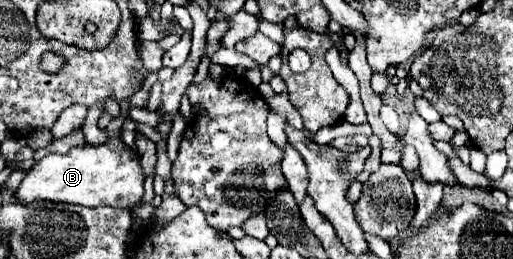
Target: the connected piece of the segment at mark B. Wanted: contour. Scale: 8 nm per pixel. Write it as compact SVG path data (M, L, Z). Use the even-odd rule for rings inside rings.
M110 139L100 147L80 145L66 155L46 155L40 159L18 185L16 197L22 205L34 201L70 203L84 207L118 207L130 209L144 195L144 175L138 155L122 139Z

